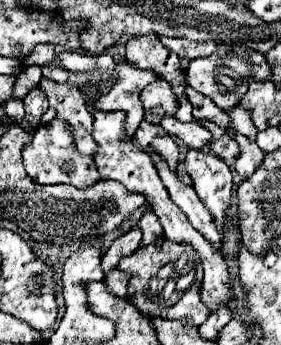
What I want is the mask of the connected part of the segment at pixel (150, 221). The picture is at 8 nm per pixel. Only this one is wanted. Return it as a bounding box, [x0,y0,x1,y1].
[137,211,163,245]

